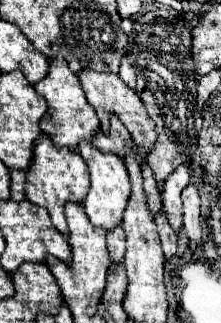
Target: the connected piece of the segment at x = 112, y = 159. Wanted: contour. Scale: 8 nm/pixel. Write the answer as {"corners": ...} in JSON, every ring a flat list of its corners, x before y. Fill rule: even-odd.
{"corners":[[80,142,78,146,80,156,86,160,88,168,90,168,90,190,84,198,84,210,86,216,90,218,92,224,102,226,106,230,118,226,122,222,122,214,130,196,130,180,128,180,128,172,124,166,124,160,112,152,100,152,94,144,90,142]]}

